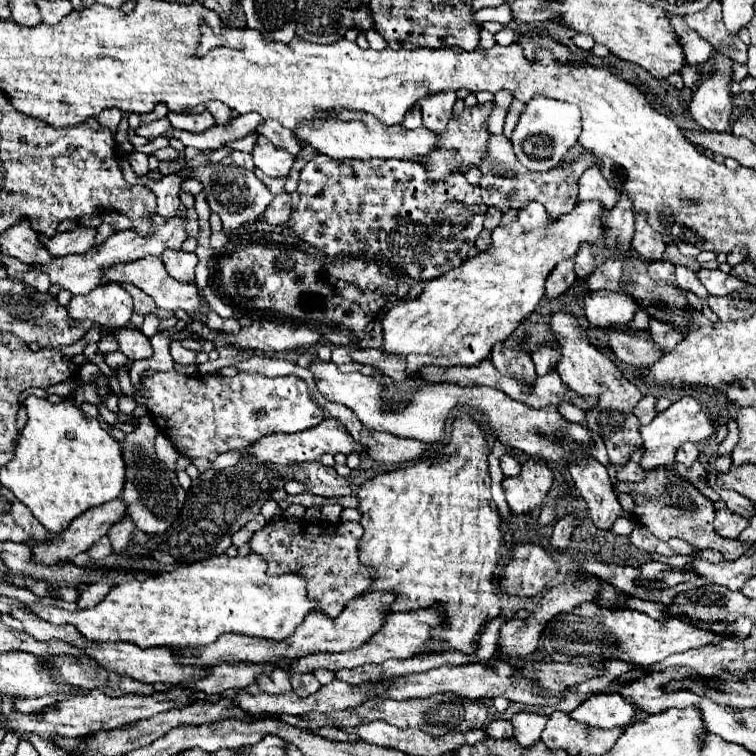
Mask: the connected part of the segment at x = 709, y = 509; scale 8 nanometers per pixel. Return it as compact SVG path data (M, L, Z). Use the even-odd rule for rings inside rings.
M667 467L663 469L653 469L647 479L639 483L619 483L615 491L625 491L633 495L635 499L635 519L645 525L655 537L659 539L669 539L669 537L679 537L693 545L697 551L701 549L717 549L723 553L725 559L735 559L741 557L751 545L743 541L731 541L723 539L715 533L713 529L713 503L701 495L693 485L681 477L675 477Z

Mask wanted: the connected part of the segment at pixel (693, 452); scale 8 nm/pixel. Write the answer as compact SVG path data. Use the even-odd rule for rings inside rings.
M685 443L681 445L681 449L675 453L675 461L677 463L683 463L683 465L693 465L693 461L699 457L699 449L697 449L697 443Z

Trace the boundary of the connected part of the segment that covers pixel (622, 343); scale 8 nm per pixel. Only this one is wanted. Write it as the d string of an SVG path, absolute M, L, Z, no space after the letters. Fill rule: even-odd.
M613 329L609 335L609 345L619 361L629 363L637 369L643 365L653 365L661 357L661 351L651 339L645 339L625 329Z

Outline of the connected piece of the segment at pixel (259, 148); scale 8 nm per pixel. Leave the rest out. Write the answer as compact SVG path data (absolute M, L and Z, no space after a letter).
M259 135L257 145L253 149L253 161L255 161L257 169L261 169L265 175L285 177L285 175L289 175L289 171L295 163L295 157L291 153L287 153L285 149L275 147L267 137Z

